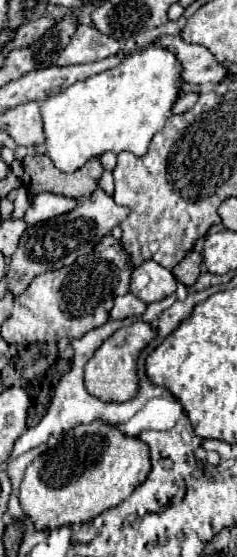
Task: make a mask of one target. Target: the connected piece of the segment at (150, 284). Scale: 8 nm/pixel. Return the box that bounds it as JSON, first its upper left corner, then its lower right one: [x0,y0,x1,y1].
[131,260,177,304]

